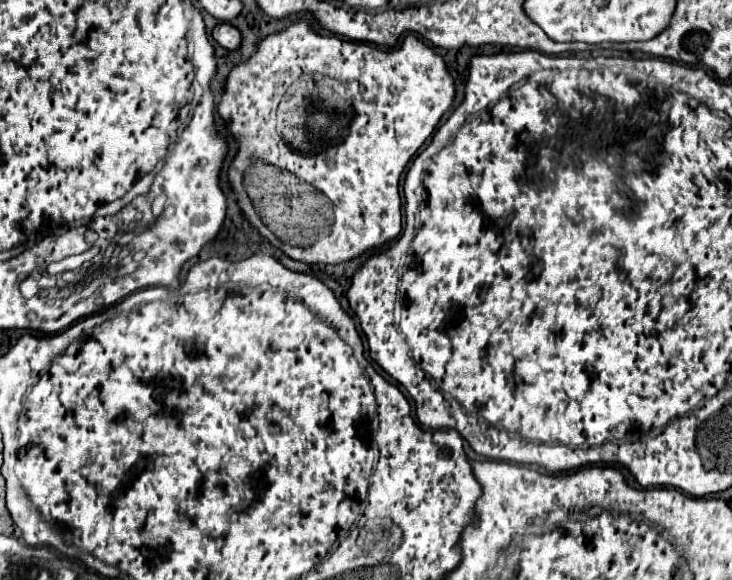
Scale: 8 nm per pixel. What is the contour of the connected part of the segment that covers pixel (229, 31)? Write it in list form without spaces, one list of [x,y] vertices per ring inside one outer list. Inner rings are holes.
[[[221,23],[221,25],[217,25],[217,27],[213,29],[213,39],[215,39],[221,47],[225,47],[225,49],[229,49],[229,51],[239,49],[239,47],[241,47],[241,41],[243,41],[239,29],[233,27],[231,23]]]

